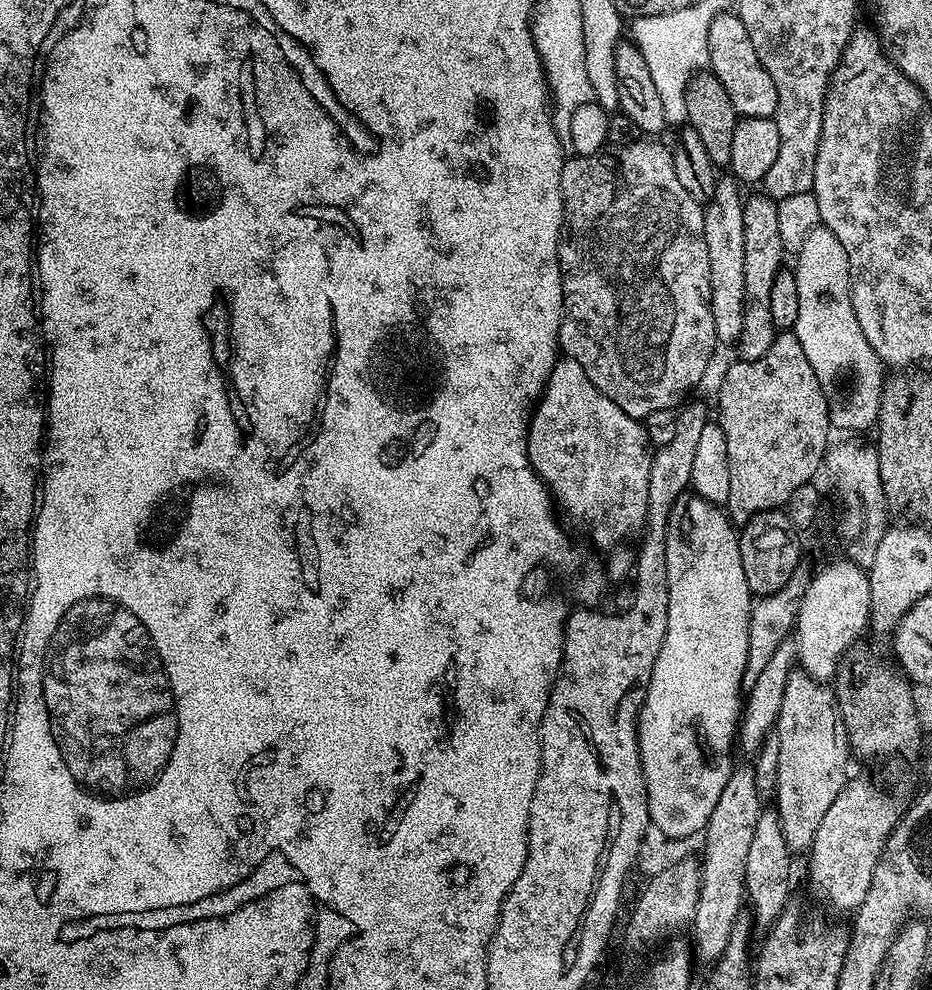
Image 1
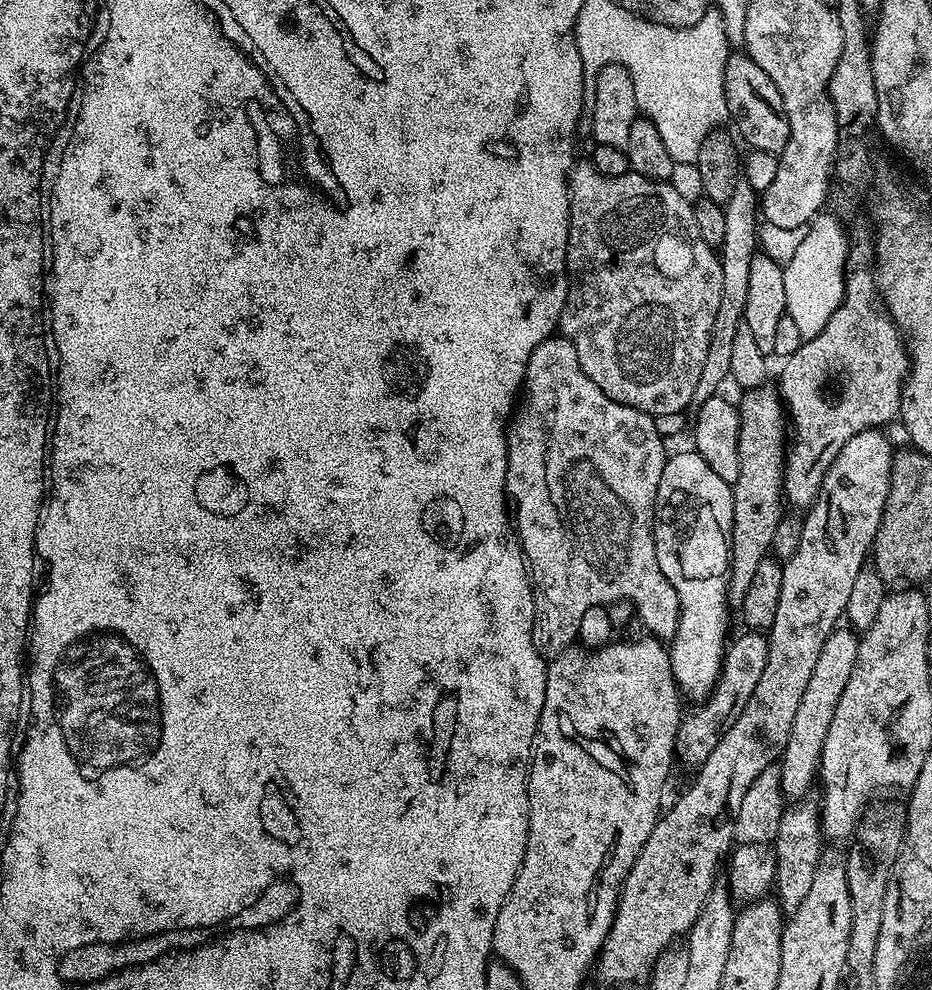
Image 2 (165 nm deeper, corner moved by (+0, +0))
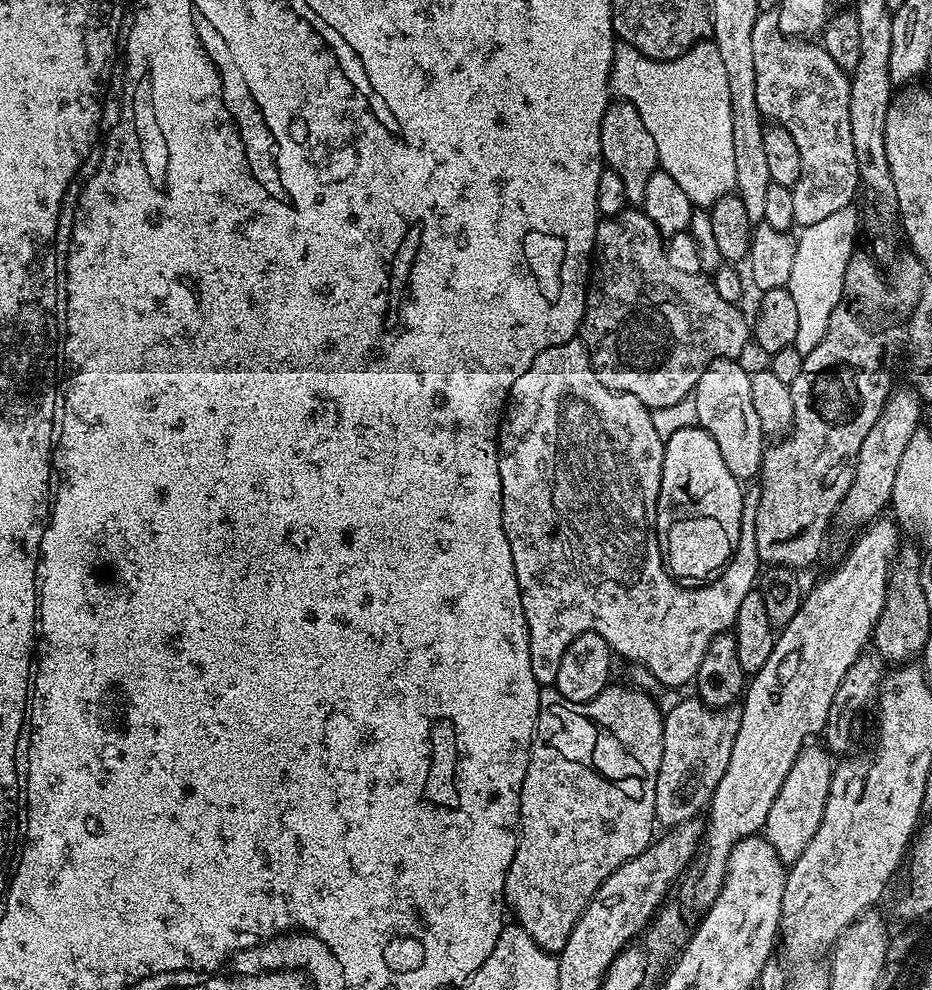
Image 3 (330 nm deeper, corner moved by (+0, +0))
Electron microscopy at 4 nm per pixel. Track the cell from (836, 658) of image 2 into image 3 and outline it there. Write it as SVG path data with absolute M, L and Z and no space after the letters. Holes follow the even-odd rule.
M805 745L799 752L798 758L794 760L790 772L786 774L774 805L770 806L770 813L762 830L785 864L791 864L801 856L817 833L818 826L821 825L832 781L834 760L831 759L833 759L831 753L823 745Z

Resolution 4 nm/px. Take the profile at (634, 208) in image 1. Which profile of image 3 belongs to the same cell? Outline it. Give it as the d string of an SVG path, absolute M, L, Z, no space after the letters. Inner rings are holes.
M625 207L623 212L617 212L615 216L605 216L599 221L601 224L594 228L596 234L596 243L594 245L594 267L590 272L590 283L587 287L588 297L584 307L584 317L580 323L579 339L584 341L588 357L592 363L594 374L598 374L598 382L615 392L625 392L634 394L638 402L645 404L649 410L661 408L662 406L674 406L674 402L687 400L696 391L696 383L702 378L704 367L714 360L723 360L725 358L743 357L744 347L750 344L750 320L744 317L743 307L725 302L718 290L714 290L709 273L703 271L700 267L698 250L696 244L692 241L691 235L681 234L671 237L670 244L672 249L667 252L664 249L666 244L665 237L660 235L660 231L650 222L648 215L643 210L637 210L635 207Z

